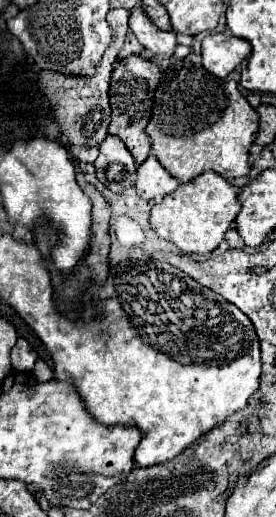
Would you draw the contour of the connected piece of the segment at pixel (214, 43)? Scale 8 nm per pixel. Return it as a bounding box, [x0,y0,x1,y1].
[202,32,252,78]

